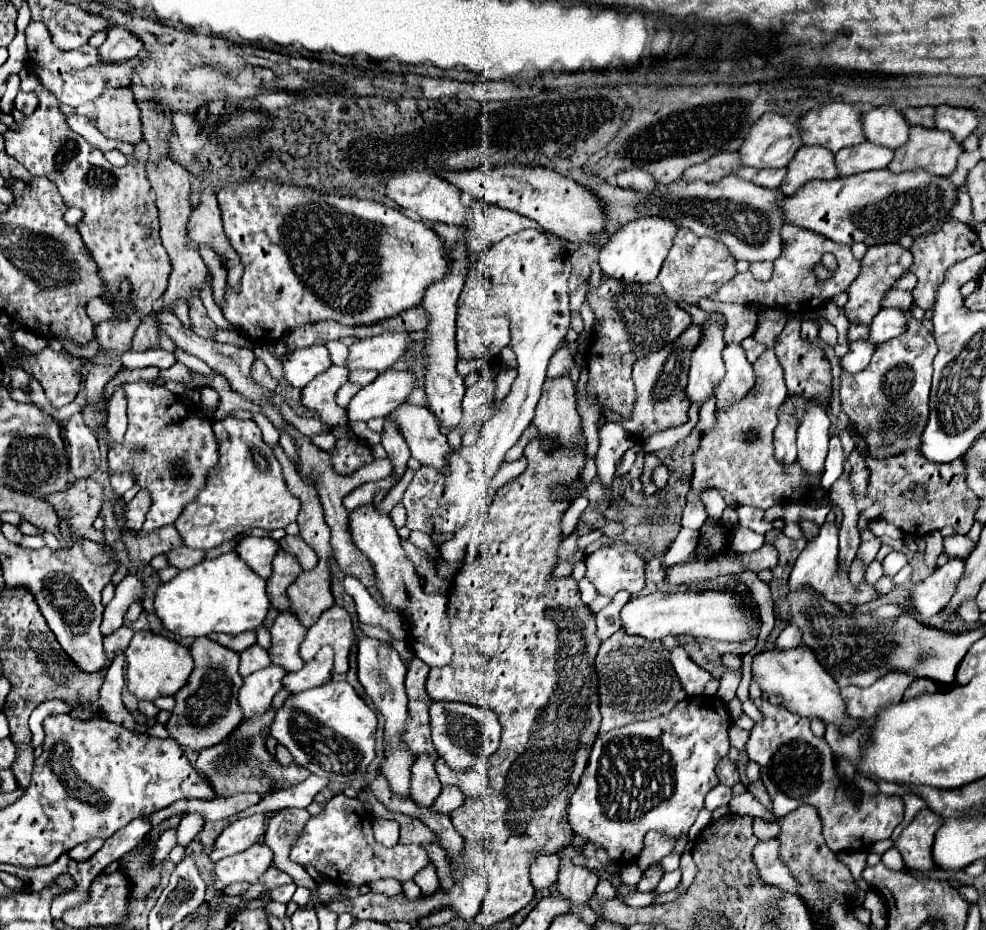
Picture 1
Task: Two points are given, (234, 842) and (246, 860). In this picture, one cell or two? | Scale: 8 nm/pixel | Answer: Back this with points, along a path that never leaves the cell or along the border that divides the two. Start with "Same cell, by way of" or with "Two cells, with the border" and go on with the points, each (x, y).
Two cells, with the border (216, 862), (219, 862), (221, 859), (224, 859), (225, 857), (239, 854), (241, 851), (246, 851), (249, 847), (252, 847), (254, 844), (258, 843)

